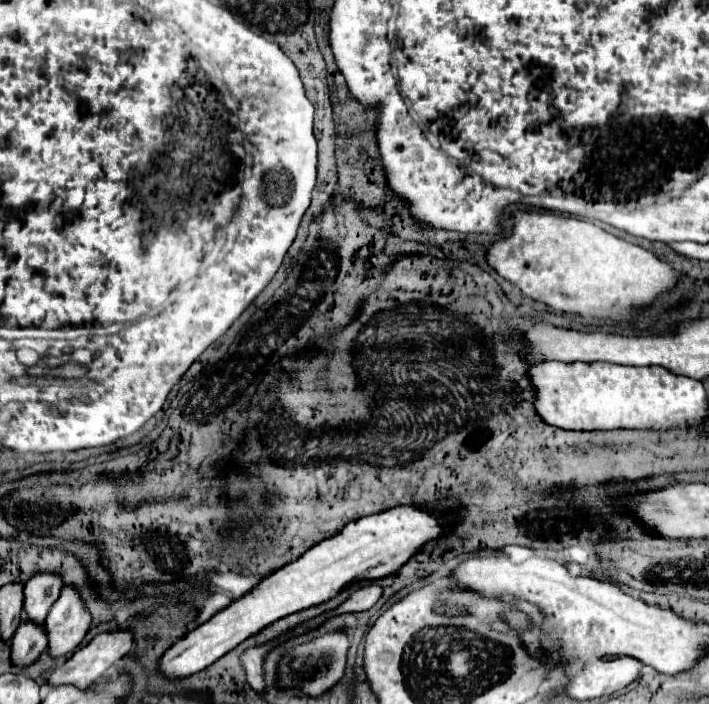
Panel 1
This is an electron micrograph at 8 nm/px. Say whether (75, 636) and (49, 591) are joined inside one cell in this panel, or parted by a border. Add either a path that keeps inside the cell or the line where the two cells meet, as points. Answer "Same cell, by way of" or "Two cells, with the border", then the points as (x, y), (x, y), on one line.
Two cells, with the border (44, 624), (49, 609), (51, 608), (51, 605), (53, 605), (53, 603), (55, 603), (55, 601), (59, 598), (61, 589), (63, 588), (64, 584)

